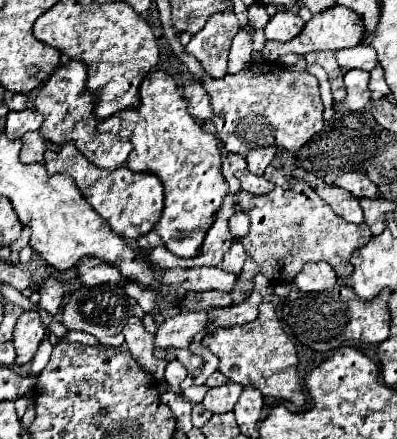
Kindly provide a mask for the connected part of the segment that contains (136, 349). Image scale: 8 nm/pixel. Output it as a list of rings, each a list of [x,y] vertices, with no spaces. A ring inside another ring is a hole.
[[[129,318],[129,322],[123,328],[125,334],[125,344],[129,348],[129,352],[133,354],[133,358],[137,358],[137,364],[153,374],[153,378],[163,380],[163,372],[167,366],[167,360],[159,360],[153,356],[153,334],[145,332],[141,318]]]

